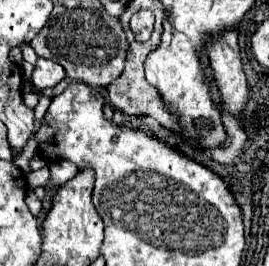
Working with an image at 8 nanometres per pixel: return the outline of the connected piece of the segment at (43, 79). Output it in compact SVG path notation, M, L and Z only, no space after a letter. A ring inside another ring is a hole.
M39 58L37 64L35 64L31 82L33 82L37 88L51 88L51 86L55 86L57 82L61 82L63 78L65 78L63 66L59 66L57 62L51 62L51 60L47 60L47 58L45 58L45 60Z

